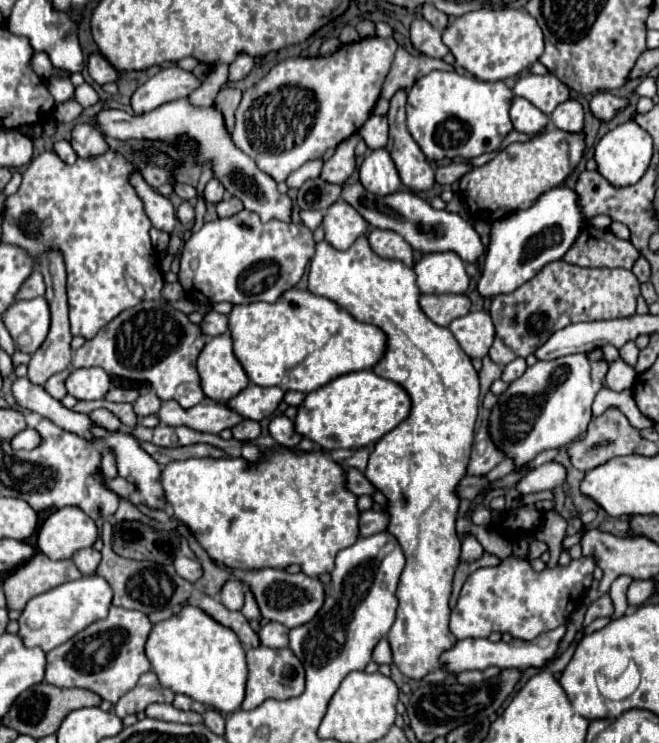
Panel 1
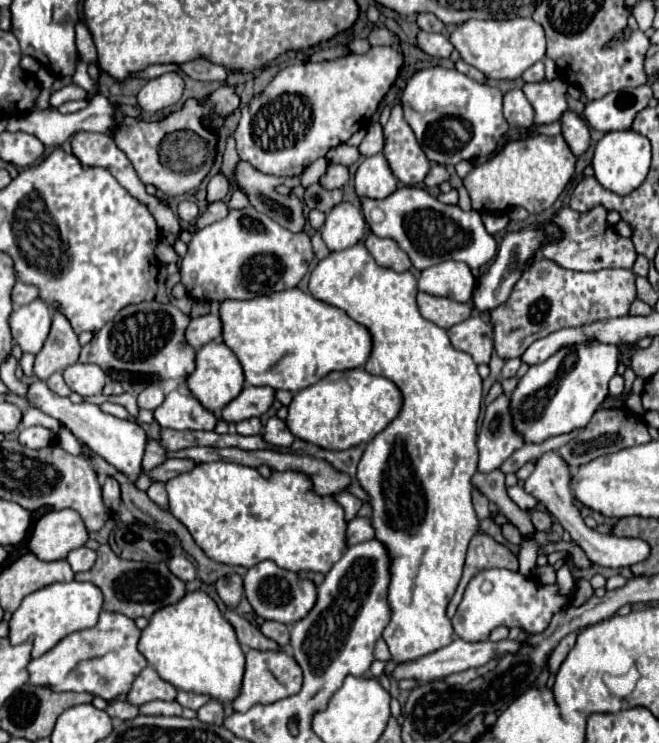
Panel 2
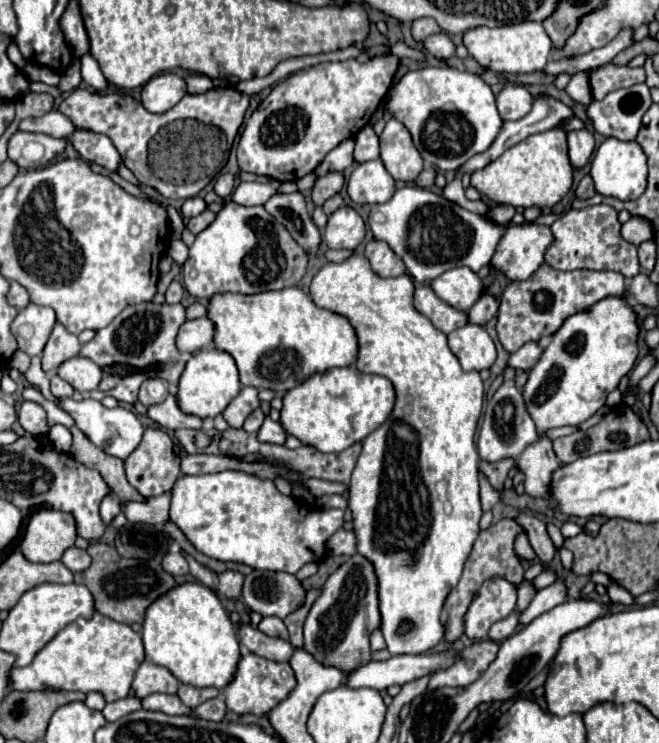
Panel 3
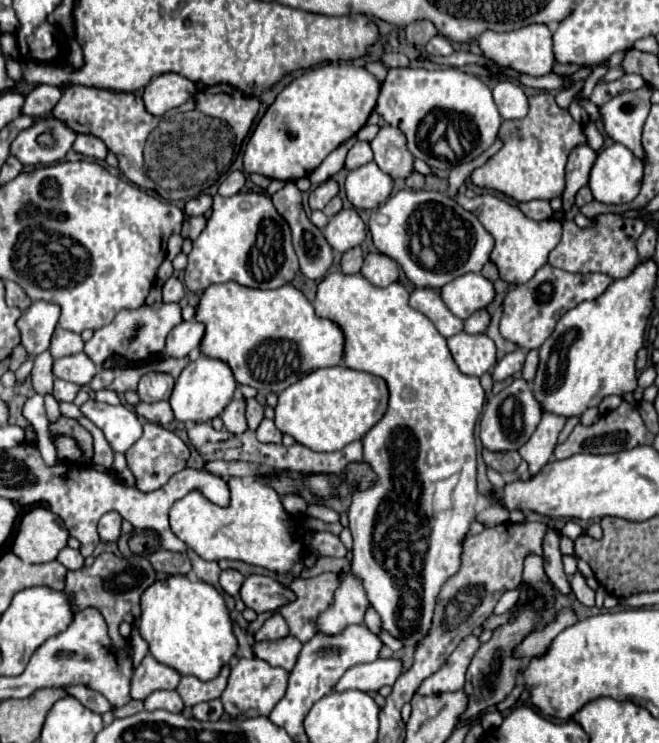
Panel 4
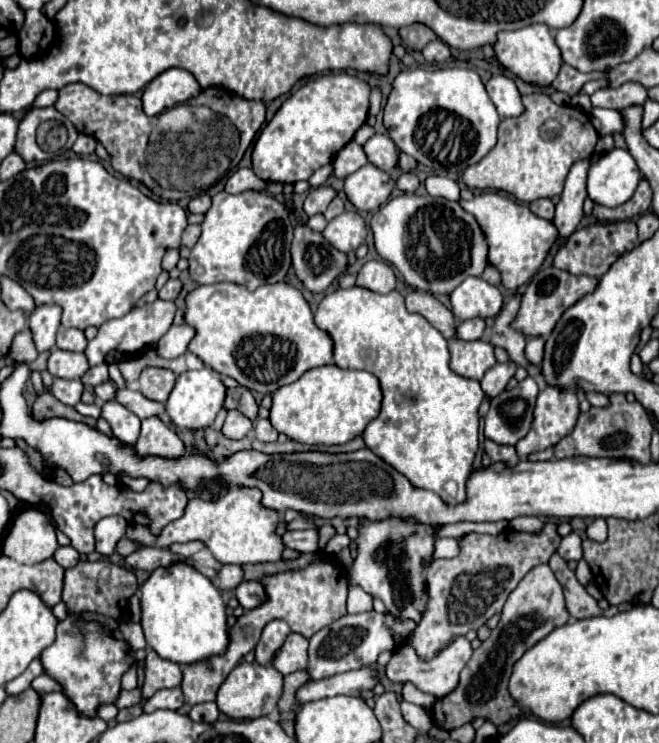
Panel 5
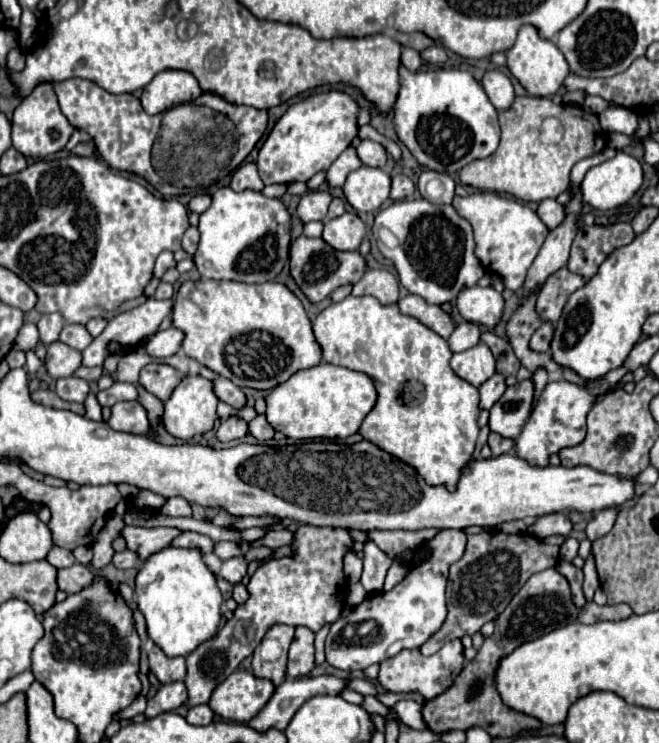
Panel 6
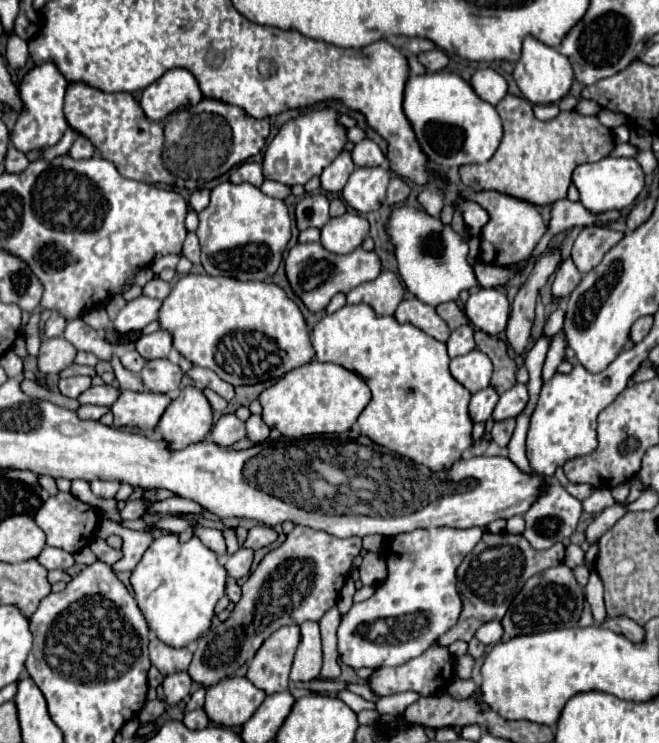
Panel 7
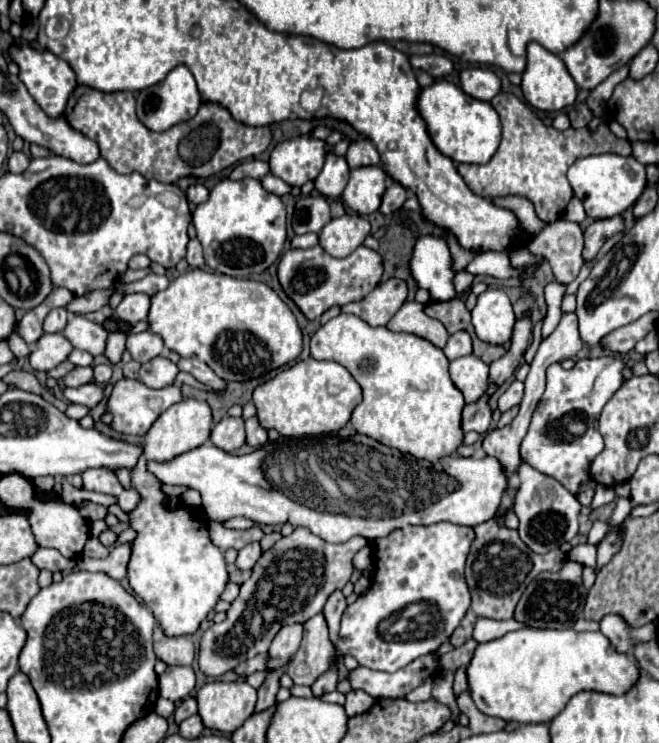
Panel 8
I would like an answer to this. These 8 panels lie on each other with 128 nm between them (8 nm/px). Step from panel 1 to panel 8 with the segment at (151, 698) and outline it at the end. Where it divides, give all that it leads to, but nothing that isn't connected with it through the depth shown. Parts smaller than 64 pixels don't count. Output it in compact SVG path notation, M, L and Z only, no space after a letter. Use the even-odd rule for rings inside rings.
M160 626L154 628L154 652L168 666L186 666L194 660L194 644L190 636L166 636Z

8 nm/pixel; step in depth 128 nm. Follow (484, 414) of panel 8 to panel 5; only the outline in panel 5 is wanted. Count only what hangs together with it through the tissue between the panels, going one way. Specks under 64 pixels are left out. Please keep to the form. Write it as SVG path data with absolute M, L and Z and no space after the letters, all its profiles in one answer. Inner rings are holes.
M514 362L492 366L486 372L486 376L480 380L480 386L482 386L486 398L496 398L498 394L502 394L506 390L508 380L514 376L514 372L516 372L516 364Z

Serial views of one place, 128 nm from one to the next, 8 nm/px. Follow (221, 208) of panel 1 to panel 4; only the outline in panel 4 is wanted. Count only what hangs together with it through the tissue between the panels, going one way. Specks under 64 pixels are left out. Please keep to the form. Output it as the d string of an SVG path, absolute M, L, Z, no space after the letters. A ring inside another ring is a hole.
M196 216L196 218L186 218L184 220L184 226L182 226L182 238L190 238L190 240L196 240L200 236L200 232L204 230L204 224L206 224L206 218L204 216Z

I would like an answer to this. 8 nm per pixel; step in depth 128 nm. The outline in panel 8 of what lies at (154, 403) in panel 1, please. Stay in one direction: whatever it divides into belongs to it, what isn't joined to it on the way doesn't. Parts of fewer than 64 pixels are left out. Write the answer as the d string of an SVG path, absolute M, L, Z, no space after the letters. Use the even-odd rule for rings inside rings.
M156 356L150 362L144 362L140 368L140 380L150 388L164 388L172 384L176 374L178 374L178 366L162 356Z

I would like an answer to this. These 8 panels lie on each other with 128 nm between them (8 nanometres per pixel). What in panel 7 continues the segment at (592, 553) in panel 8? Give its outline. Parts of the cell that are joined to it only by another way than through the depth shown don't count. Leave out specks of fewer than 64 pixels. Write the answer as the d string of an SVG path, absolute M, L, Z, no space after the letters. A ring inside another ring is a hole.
M570 544L566 548L566 558L564 558L564 564L568 564L570 568L576 568L576 566L588 566L592 570L592 562L586 562L586 556L584 556L584 550L576 544Z

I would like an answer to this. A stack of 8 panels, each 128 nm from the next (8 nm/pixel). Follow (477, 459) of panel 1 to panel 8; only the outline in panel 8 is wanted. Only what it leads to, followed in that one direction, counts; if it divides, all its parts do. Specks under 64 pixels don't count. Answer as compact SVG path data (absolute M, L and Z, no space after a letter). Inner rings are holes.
M514 380L512 384L508 384L502 392L500 392L500 398L498 398L498 408L500 412L506 412L510 410L512 406L520 404L522 402L522 396L524 396L524 384Z

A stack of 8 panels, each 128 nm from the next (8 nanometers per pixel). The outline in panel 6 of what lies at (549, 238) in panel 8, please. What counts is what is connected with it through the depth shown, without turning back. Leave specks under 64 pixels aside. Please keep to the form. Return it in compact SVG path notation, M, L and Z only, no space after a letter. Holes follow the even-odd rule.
M560 268L558 272L554 272L540 286L540 292L538 292L536 310L542 316L542 320L556 322L562 314L562 308L564 308L568 296L582 286L584 286L584 280L578 274L570 272L568 268Z

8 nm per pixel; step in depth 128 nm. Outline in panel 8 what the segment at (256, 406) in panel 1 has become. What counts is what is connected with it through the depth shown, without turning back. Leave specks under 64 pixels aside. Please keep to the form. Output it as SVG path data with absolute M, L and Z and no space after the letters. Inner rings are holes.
M222 418L210 434L210 442L226 452L232 452L236 448L240 448L246 442L246 434L244 434L244 420L242 418Z

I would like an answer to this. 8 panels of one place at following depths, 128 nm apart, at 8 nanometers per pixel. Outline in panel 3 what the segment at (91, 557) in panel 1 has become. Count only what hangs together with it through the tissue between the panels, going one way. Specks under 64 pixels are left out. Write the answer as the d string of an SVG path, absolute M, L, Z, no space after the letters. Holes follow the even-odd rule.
M68 548L64 554L62 554L62 564L72 570L72 572L80 572L80 570L86 570L90 566L90 556L86 550L80 550L80 548Z

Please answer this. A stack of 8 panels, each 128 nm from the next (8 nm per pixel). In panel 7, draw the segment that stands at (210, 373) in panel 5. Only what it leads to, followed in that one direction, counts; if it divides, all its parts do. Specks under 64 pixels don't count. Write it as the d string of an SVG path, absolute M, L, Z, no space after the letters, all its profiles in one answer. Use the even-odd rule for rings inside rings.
M192 386L192 388L184 388L180 392L180 396L170 402L170 406L162 414L162 418L154 430L162 436L162 440L168 444L170 450L182 450L190 444L202 442L208 436L210 428L212 428L212 408L210 408L206 396L202 394L202 390Z

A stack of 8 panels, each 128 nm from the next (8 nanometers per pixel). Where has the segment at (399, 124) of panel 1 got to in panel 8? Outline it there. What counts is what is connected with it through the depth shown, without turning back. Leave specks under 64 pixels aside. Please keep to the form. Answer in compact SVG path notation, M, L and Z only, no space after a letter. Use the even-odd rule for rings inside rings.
M360 138L350 144L350 148L346 152L346 162L350 168L372 166L372 164L380 164L380 154L368 138Z

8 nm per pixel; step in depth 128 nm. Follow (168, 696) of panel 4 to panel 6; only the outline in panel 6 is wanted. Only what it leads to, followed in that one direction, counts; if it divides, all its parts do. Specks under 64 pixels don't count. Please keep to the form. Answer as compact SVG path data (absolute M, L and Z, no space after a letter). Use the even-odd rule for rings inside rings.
M170 682L170 684L162 684L158 688L158 692L148 698L148 708L144 712L146 718L154 718L162 712L172 712L176 708L180 708L188 698L186 692L186 684L184 682Z

